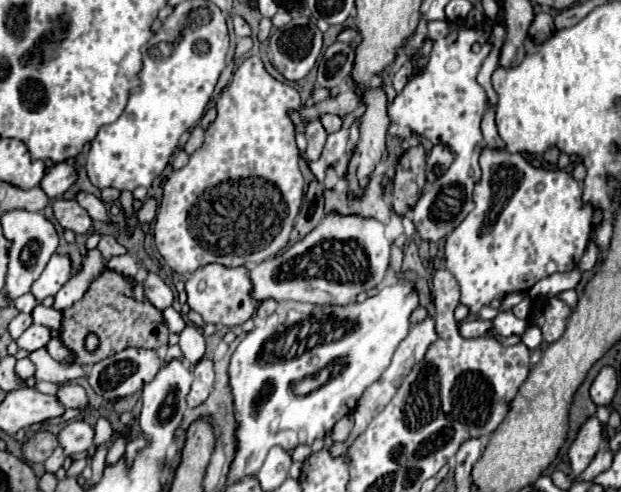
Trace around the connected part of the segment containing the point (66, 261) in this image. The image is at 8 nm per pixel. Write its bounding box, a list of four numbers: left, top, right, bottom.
[32,254,70,302]

